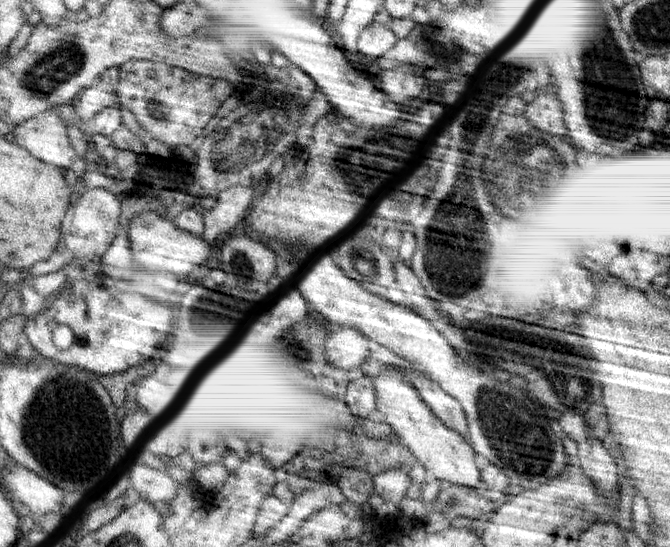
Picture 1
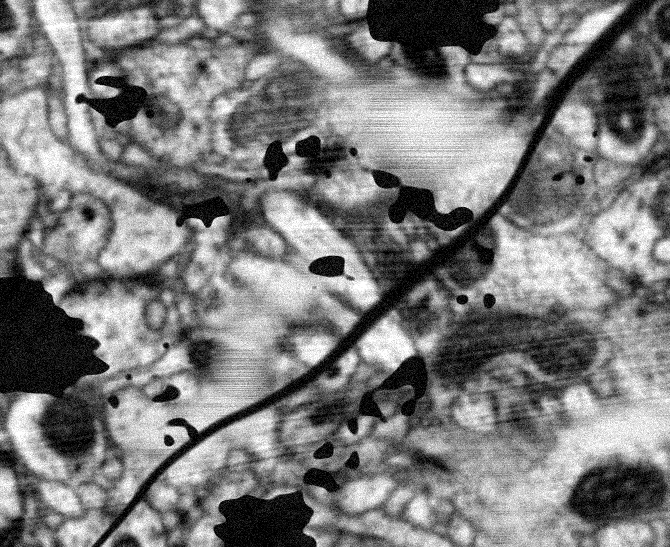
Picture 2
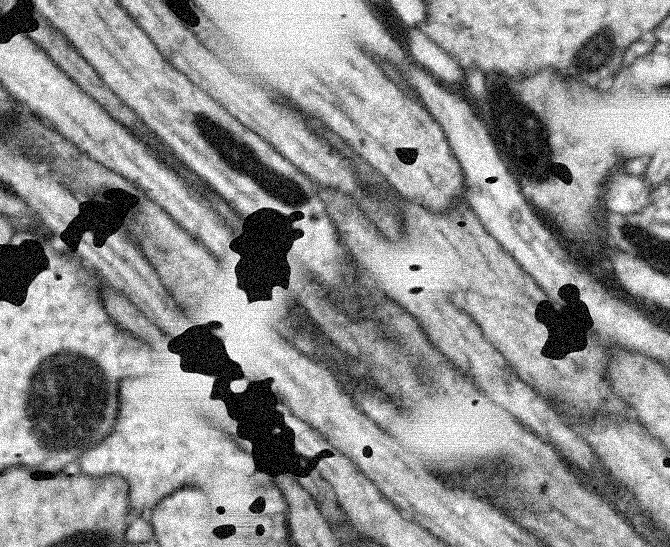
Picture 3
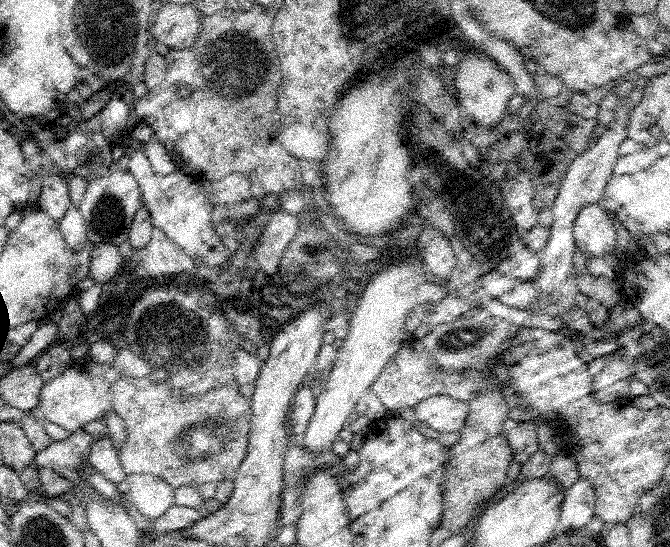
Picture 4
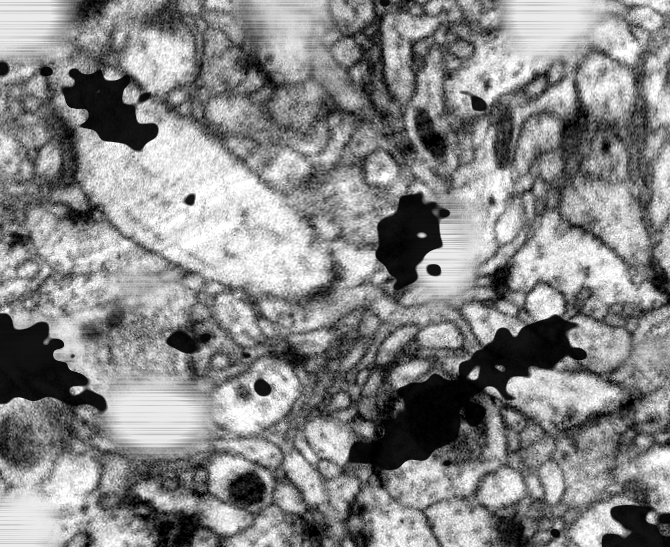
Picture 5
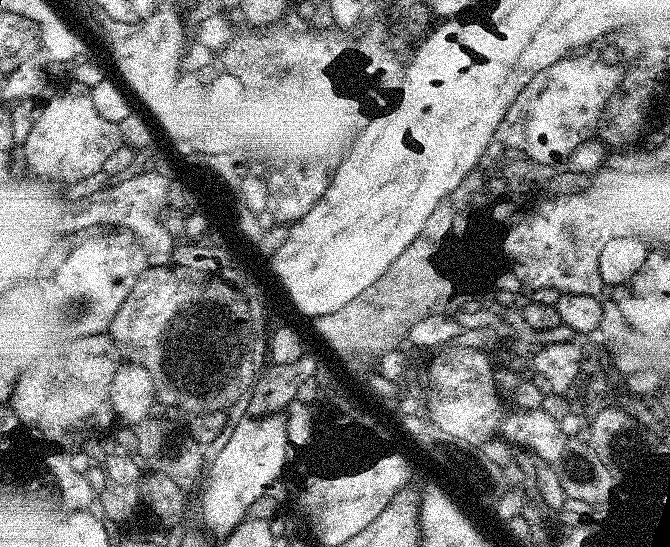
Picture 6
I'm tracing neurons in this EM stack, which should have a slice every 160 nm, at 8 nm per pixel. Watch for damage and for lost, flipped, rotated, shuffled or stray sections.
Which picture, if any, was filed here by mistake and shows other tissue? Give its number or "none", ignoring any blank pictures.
3

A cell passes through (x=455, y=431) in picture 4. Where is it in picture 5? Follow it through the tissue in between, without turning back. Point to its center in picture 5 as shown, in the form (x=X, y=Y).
(x=512, y=221)

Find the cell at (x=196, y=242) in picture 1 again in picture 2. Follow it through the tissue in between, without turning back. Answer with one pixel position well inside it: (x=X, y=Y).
(x=144, y=234)

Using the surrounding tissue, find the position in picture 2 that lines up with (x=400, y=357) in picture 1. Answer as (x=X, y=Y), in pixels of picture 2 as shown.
(x=411, y=350)

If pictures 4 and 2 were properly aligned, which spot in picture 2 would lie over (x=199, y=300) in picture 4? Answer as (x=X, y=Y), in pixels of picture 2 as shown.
(x=332, y=127)

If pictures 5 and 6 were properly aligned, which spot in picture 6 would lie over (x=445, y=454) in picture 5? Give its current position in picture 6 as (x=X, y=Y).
(x=164, y=356)

